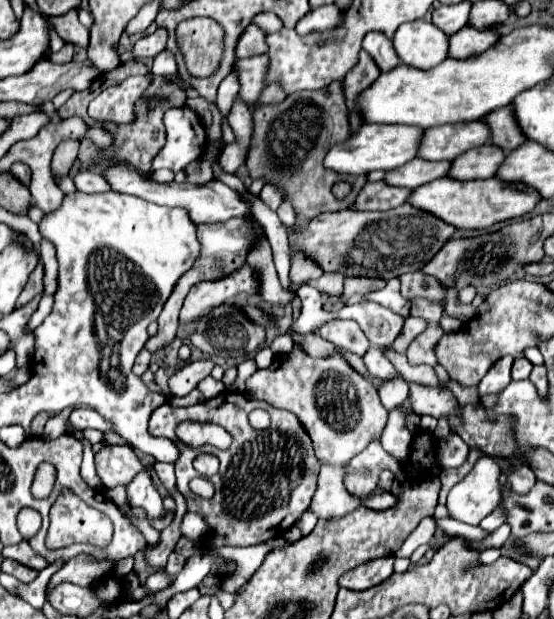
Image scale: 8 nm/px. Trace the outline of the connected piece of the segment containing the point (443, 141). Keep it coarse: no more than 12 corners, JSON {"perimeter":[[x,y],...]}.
{"perimeter":[[483,123],[425,129],[417,157],[453,161],[487,143]]}

